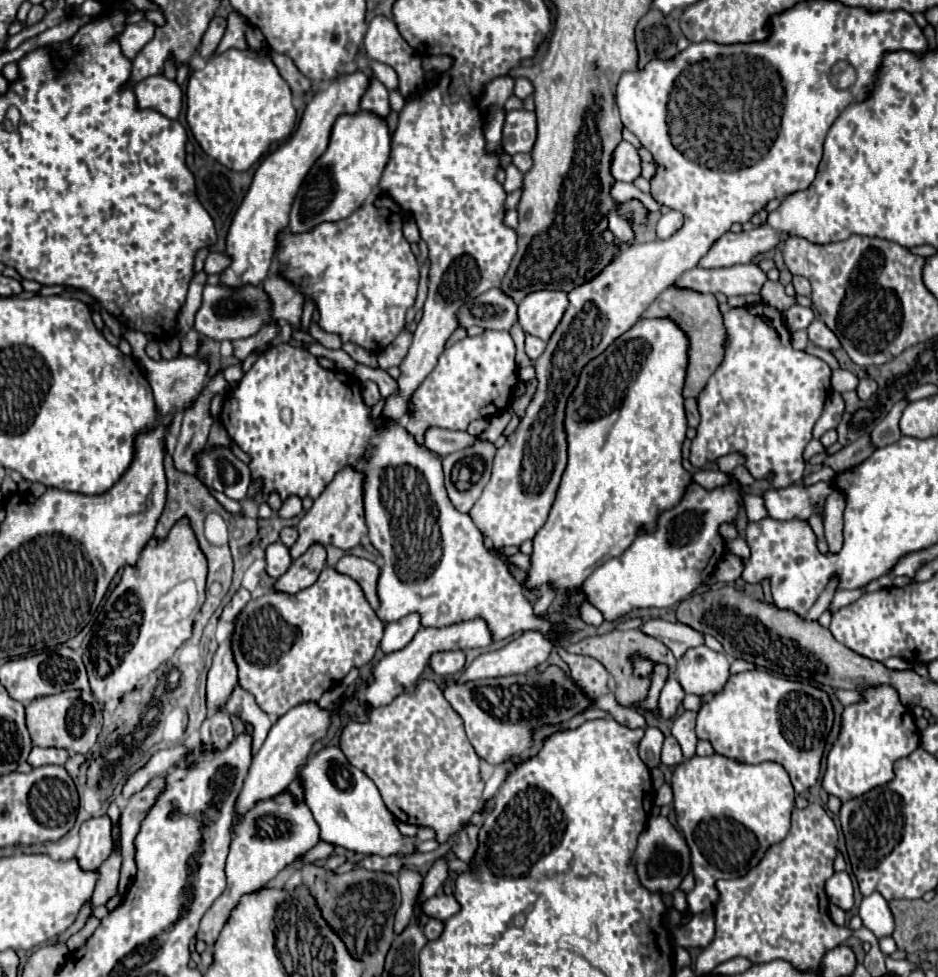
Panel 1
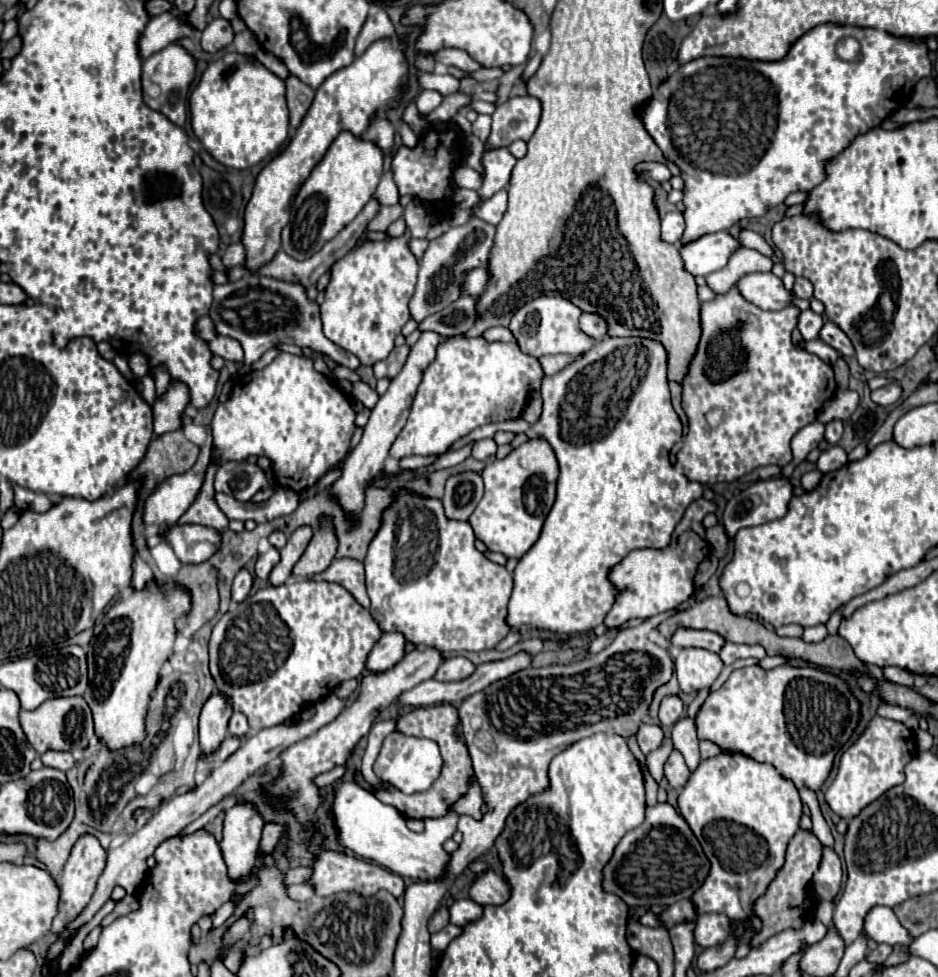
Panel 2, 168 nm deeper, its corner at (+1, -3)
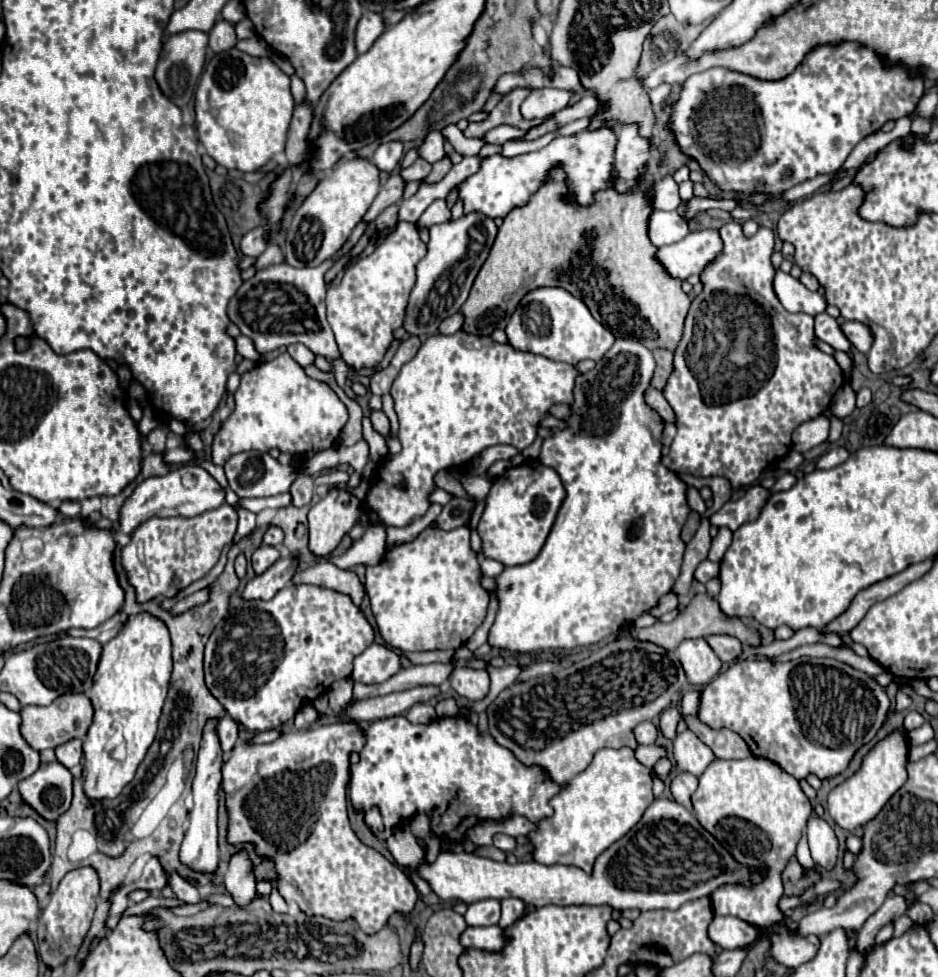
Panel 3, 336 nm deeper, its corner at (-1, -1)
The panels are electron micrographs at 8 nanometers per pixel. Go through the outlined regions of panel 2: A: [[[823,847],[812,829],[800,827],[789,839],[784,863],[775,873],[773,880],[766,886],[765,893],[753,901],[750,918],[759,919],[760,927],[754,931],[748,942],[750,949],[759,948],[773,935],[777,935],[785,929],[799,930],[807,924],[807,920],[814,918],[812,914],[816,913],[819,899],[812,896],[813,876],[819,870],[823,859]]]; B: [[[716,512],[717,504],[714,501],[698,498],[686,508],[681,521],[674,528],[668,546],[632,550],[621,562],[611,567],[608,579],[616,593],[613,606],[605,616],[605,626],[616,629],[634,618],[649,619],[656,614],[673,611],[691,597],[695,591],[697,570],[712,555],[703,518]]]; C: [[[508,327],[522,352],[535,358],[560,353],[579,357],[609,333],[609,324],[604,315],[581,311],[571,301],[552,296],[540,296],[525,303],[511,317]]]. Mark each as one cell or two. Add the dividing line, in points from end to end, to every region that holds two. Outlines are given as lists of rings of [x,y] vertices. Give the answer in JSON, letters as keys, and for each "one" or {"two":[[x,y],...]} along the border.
{"A":"one","B":"one","C":{"two":[[582,311],[578,315],[577,325],[583,333],[596,341]]}}

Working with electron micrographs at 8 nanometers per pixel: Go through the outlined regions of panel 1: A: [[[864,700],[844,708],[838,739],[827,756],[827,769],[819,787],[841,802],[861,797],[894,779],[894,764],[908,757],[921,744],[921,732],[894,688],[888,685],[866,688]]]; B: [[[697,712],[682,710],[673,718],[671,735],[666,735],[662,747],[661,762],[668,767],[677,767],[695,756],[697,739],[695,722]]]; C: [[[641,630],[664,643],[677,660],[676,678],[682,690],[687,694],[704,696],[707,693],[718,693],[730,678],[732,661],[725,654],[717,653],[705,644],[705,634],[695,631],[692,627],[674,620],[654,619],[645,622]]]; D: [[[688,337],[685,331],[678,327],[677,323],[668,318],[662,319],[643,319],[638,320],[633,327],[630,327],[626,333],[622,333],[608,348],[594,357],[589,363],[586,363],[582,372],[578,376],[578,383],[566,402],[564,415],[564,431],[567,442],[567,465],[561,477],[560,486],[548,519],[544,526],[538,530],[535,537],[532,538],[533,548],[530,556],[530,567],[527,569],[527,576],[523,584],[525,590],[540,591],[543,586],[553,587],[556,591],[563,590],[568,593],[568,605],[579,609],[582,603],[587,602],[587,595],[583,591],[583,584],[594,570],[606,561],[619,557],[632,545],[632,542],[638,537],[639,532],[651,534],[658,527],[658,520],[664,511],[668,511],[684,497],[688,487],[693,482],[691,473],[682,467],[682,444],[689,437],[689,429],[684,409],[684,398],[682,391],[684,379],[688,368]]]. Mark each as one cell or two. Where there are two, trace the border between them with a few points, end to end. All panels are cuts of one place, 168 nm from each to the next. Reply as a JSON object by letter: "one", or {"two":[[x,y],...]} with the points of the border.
{"A":"one","B":{"two":[[671,735],[678,743],[685,759]]},"C":{"two":[[704,644],[688,648],[676,659]]},"D":"one"}

